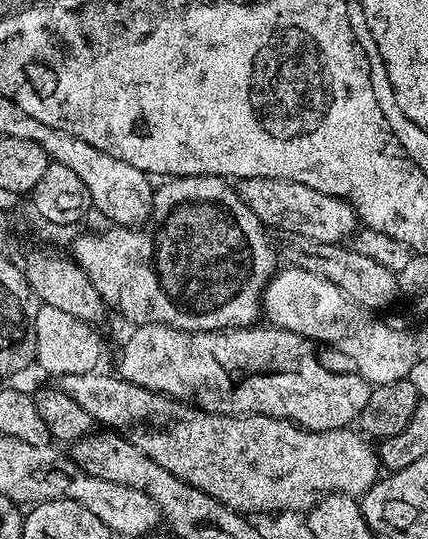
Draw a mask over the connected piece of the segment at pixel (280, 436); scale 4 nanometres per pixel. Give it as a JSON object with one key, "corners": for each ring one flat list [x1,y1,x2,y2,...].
{"corners":[[99,372,65,375,58,378,57,388,89,411,91,418,103,424,100,426,122,433,165,471,173,471,236,513,310,511,321,495,368,493,381,476,376,446,354,428,313,431,260,413,240,417,207,413,185,401,137,387,114,372]]}

